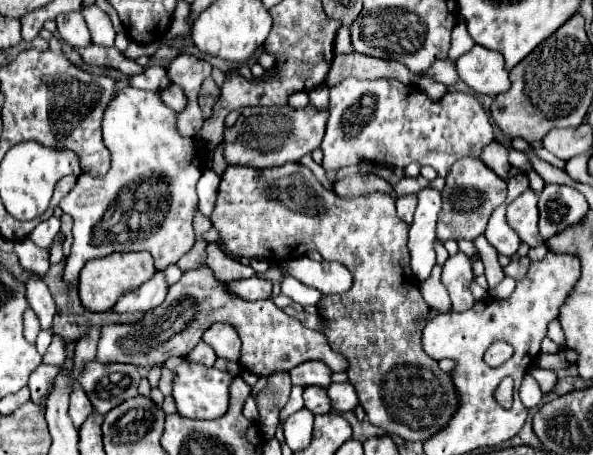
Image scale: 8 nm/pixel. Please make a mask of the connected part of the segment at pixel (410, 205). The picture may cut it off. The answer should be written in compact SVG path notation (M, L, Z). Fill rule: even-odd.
M404 195L404 197L398 197L396 201L396 211L398 211L398 217L402 221L406 221L408 225L412 223L412 215L416 211L416 195Z

